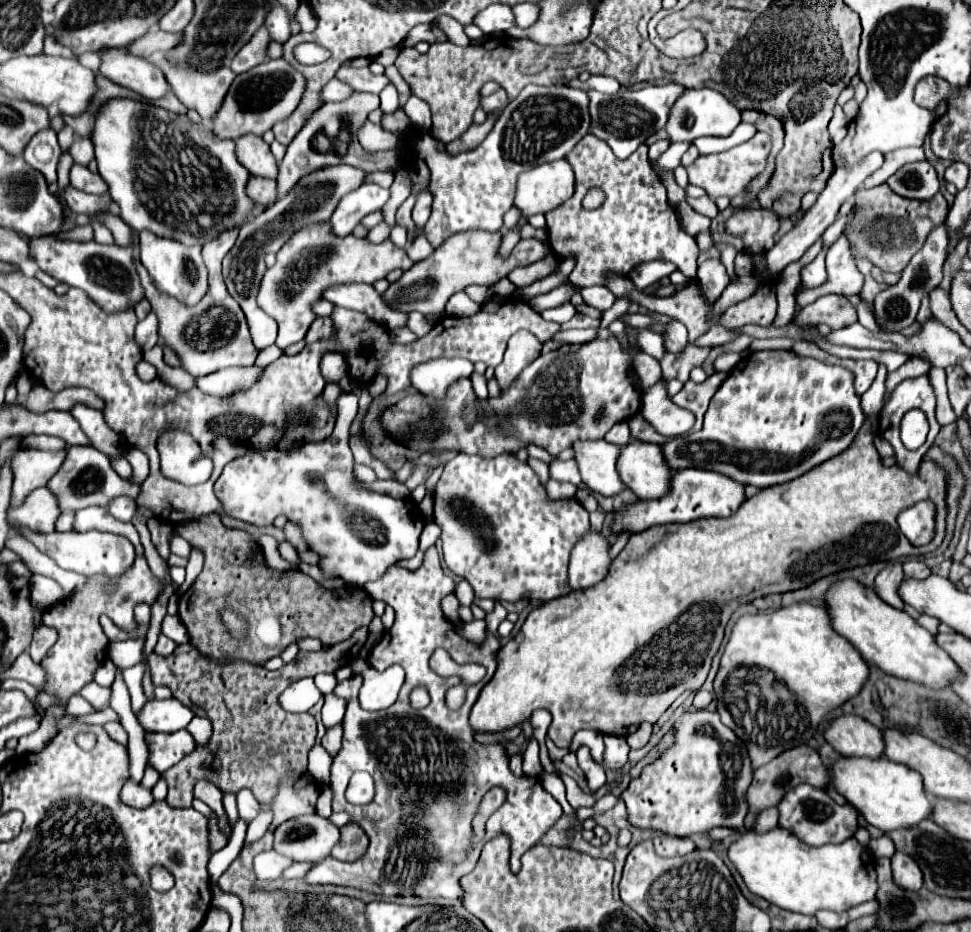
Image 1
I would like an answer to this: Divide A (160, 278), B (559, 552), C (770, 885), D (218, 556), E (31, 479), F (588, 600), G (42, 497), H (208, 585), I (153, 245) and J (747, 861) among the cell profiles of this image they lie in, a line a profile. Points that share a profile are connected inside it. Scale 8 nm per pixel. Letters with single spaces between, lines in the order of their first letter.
A I
B
C J
D H
E
F
G

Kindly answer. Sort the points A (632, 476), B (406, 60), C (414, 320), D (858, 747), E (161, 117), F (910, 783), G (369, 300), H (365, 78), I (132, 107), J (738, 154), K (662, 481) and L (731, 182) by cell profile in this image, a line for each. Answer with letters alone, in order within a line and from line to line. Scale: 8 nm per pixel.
A K
B
C
D
E I
F
G
H
J L

